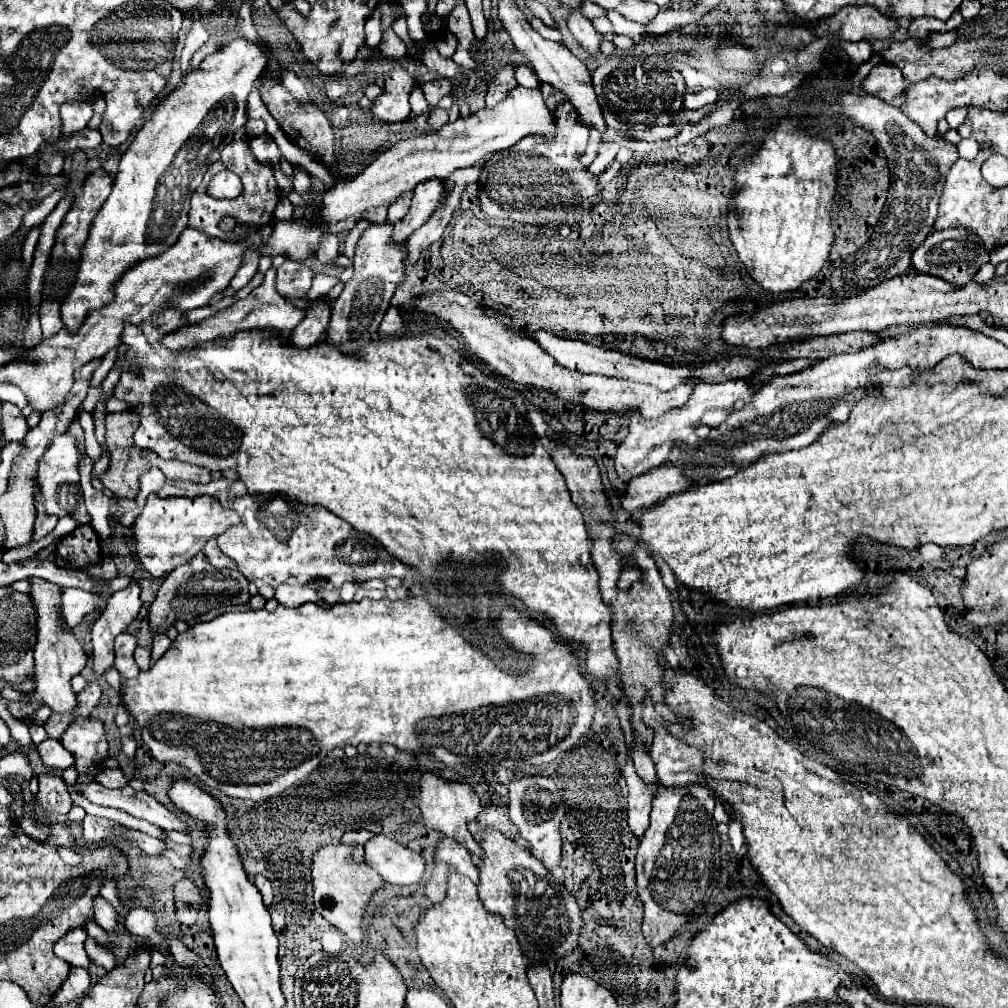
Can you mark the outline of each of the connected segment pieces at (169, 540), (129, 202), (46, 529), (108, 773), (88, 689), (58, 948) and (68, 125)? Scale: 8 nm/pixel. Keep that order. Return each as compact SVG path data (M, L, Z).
M148 495L144 511L134 521L134 551L142 567L154 577L164 577L172 569L186 565L196 553L202 551L206 541L214 535L224 533L226 529L240 523L240 517L234 509L224 507L214 497L158 497Z
M238 37L208 55L170 95L150 107L142 129L122 155L110 197L90 225L76 283L60 309L66 331L76 333L90 311L112 301L112 283L138 261L172 247L188 227L192 193L202 183L206 169L220 159L220 151L232 141L236 129L244 127L246 117L236 121L236 109L246 109L246 97L262 77L272 53L274 47L264 37L254 41Z
M36 485L36 525L34 525L34 539L40 539L48 533L54 531L56 523L58 523L58 517L56 515L48 515L44 513L44 497L40 497L40 489Z
M102 769L98 773L98 777L94 777L94 781L100 783L102 787L116 787L116 789L128 785L128 781L120 769Z
M86 683L86 687L84 687L84 691L82 693L78 693L76 695L76 699L78 699L78 707L76 707L76 713L72 713L70 717L74 719L76 715L90 715L92 713L92 709L98 705L98 701L100 701L100 687L96 685L96 683Z
M72 929L54 945L54 953L68 961L72 967L90 967L90 957L84 951L84 941L86 941L86 931L84 929Z
M72 101L60 107L62 117L62 137L70 137L74 131L84 129L92 117L92 105L88 101Z

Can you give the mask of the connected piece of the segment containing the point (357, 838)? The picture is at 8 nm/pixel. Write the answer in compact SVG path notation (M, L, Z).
M360 829L360 831L346 831L342 835L342 843L360 843L360 845L364 845L370 837L372 837L372 833L364 831L364 829Z

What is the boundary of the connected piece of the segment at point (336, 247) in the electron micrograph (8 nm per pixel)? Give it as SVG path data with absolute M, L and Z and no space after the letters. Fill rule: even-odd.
M326 235L324 241L322 241L322 247L318 249L316 257L320 259L320 263L324 265L330 265L330 267L336 267L336 259L340 255L340 243L338 243L338 237L336 235Z

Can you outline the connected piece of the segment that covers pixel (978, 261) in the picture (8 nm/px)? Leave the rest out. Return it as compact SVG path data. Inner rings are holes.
M944 229L932 231L926 237L924 245L912 253L912 265L920 273L936 275L954 285L966 285L974 279L980 265L988 263L988 255L988 249L984 249L984 245L980 245L980 239L974 233L968 233L968 229Z

